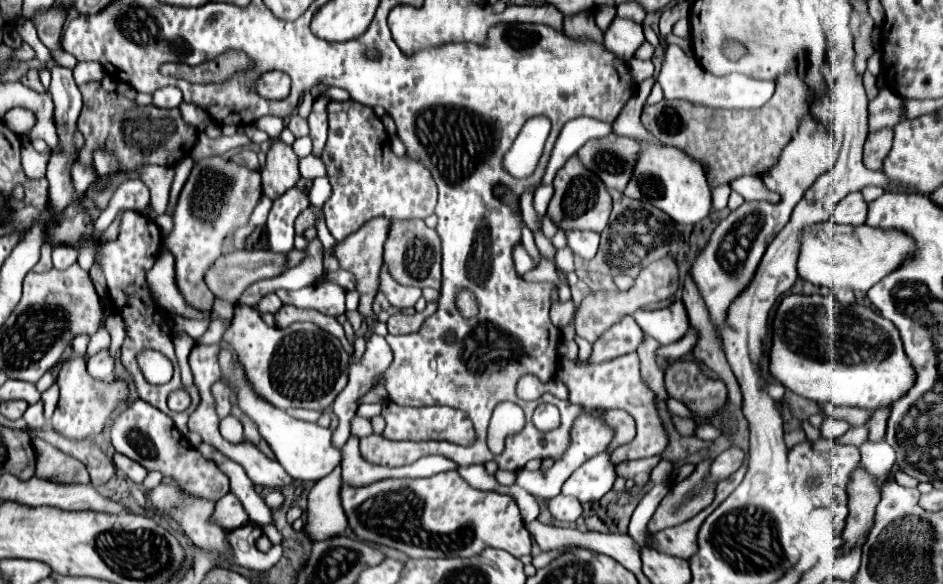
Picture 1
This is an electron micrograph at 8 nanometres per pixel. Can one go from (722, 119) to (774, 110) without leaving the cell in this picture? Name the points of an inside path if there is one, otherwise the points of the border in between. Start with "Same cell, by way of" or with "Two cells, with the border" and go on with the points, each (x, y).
Same cell, by way of (748, 117)

